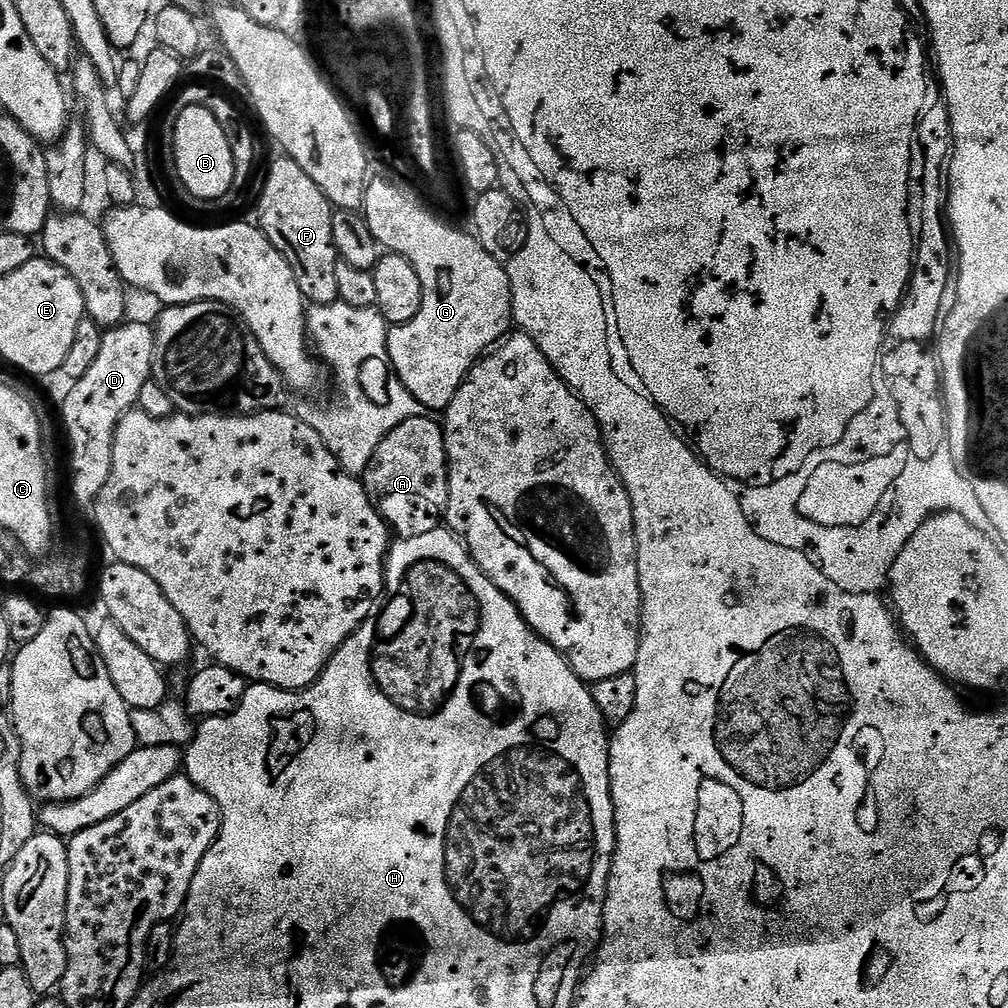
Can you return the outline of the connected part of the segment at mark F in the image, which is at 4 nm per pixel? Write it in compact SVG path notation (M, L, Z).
M279 158L268 168L264 189L260 192L260 205L255 219L264 237L290 262L294 278L309 305L335 304L339 301L336 269L336 247L332 229L332 203L322 194L318 182L298 166L298 162Z

